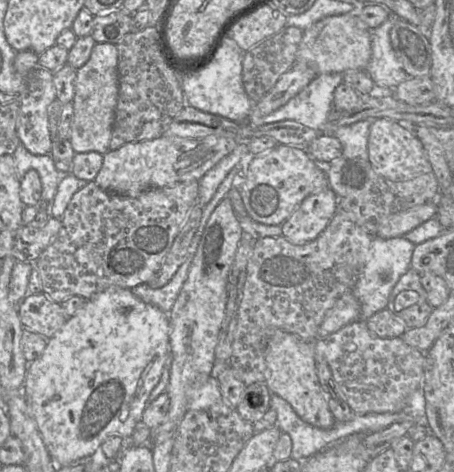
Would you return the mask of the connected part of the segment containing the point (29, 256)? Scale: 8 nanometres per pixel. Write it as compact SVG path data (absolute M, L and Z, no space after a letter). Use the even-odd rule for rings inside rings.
M51 217L46 223L23 225L15 237L14 256L20 262L35 262L56 239L61 229L60 219Z

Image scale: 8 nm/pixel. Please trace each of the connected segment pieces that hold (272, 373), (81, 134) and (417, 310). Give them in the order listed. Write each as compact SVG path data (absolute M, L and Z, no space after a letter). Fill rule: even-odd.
M274 329L265 352L265 382L271 393L285 399L306 423L321 429L329 429L335 423L325 395L320 386L314 345L316 340L304 340L281 329Z
M96 43L92 48L89 60L76 73L75 94L72 101L74 117L70 136L70 143L75 153L98 152L104 155L110 151L118 90L117 45Z
M409 268L393 288L386 309L402 319L407 329L422 326L433 308L422 287L421 274Z

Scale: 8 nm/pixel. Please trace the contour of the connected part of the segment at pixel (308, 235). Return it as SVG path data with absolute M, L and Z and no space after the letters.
M330 187L311 194L281 225L282 235L292 244L306 244L324 231L337 209L337 195Z

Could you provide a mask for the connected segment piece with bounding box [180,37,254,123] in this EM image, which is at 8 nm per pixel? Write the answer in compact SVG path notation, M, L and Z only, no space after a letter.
M230 37L224 39L212 61L198 71L180 75L186 103L203 112L219 115L237 123L245 123L254 103L245 92L242 81L242 60L245 52Z

